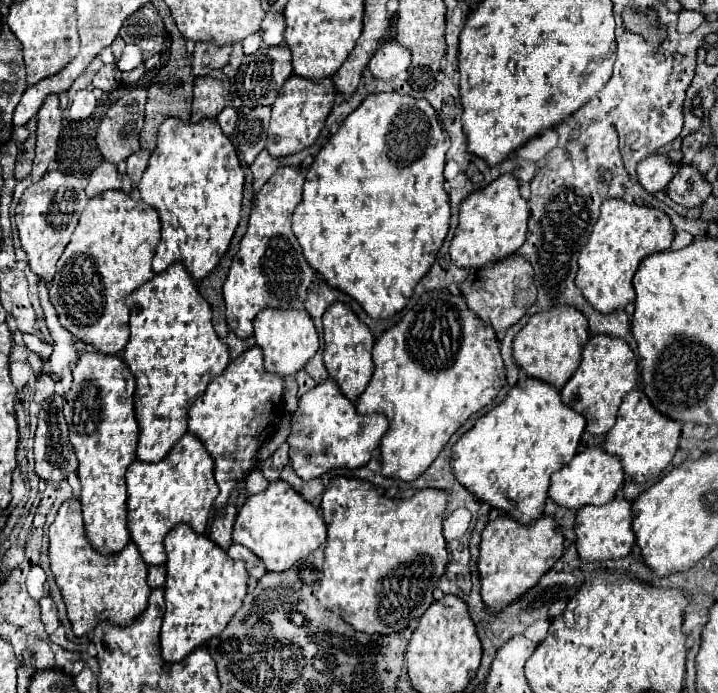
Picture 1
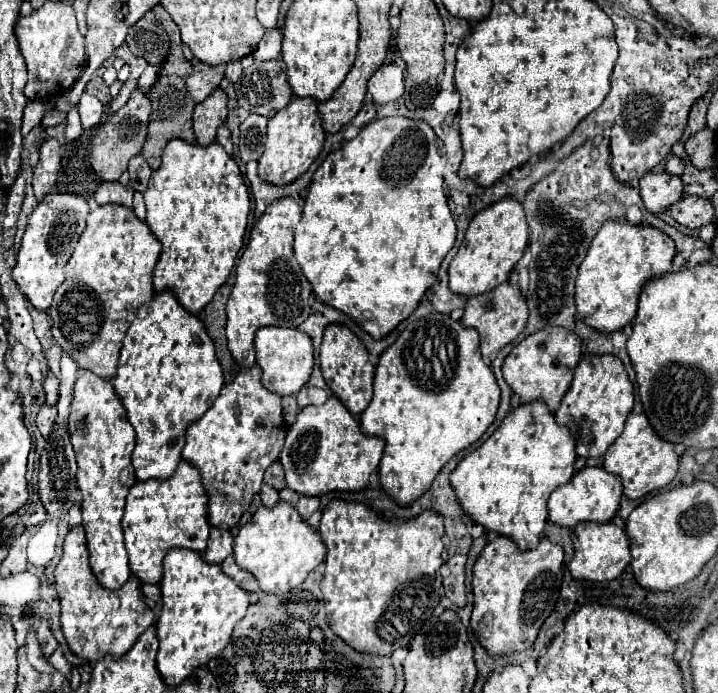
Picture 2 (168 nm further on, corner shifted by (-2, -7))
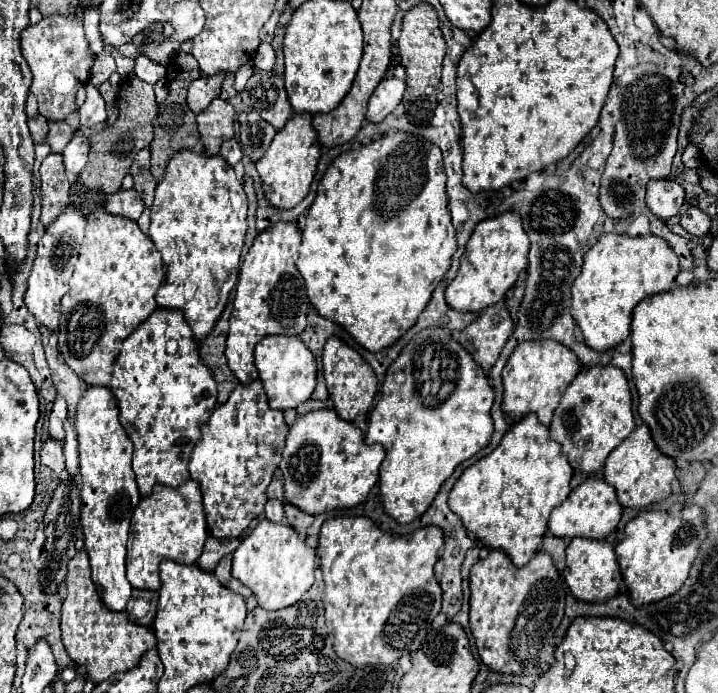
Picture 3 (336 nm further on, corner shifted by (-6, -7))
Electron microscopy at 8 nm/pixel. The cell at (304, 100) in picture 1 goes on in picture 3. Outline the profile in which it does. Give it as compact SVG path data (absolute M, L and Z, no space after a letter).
M308 113L294 115L290 123L280 133L276 133L264 157L256 163L256 171L262 179L268 203L276 209L294 209L308 195L318 159L320 159L320 143L312 127L312 115Z

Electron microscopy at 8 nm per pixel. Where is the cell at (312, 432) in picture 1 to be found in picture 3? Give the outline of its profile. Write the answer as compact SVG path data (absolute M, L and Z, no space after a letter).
M320 409L306 413L290 427L282 451L284 501L308 515L356 507L364 503L368 491L378 481L384 455L382 445L366 445L362 431L350 421L340 419L336 411Z

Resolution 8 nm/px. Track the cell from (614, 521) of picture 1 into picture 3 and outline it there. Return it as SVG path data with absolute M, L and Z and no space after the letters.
M584 537L572 539L566 547L564 579L570 587L570 593L578 601L602 603L604 599L610 599L612 595L616 595L622 583L622 575L620 575L620 567L616 561L614 545L608 541L594 541L594 539L584 539Z

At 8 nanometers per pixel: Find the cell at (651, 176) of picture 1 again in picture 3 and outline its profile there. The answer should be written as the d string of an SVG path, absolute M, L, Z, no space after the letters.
M668 179L648 183L646 207L658 219L668 221L670 217L678 215L682 203L684 203L684 187L680 183Z

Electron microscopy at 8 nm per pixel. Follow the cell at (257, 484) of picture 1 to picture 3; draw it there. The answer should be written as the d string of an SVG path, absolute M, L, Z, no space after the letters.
M268 499L266 509L264 509L264 515L272 523L280 523L284 519L284 503L278 501L278 499Z

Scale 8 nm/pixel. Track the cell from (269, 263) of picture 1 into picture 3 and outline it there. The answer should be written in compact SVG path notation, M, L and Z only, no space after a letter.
M280 221L254 239L248 255L242 261L224 351L230 371L242 385L258 379L258 371L254 367L254 347L260 339L266 335L298 335L306 327L310 301L306 295L304 279L296 269L298 247L300 233L296 223Z

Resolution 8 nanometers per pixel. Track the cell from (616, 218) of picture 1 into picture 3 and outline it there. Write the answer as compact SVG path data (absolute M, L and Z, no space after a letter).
M602 235L584 255L582 273L572 285L570 313L580 327L584 343L594 351L606 351L626 341L632 309L644 297L672 291L678 271L678 257L662 237Z

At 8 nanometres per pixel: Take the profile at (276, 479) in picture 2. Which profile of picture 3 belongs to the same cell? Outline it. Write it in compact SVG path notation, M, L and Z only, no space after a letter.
M276 473L274 475L274 479L270 481L270 485L268 485L268 489L266 489L266 497L270 499L282 499L282 495L284 495L284 487L282 487L282 475L280 473Z

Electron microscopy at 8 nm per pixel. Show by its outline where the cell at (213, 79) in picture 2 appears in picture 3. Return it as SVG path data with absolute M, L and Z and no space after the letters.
M216 73L212 77L200 77L188 87L186 101L188 101L188 107L194 115L204 111L212 103L212 99L216 99L220 95L222 81L224 81L224 73Z

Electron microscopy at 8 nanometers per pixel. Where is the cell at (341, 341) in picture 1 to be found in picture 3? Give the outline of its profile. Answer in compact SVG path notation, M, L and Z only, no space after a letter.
M338 337L328 339L328 343L324 345L322 371L324 371L324 379L326 379L330 399L334 401L334 411L344 421L354 421L356 415L366 413L370 409L374 395L378 391L378 379L376 379L372 367L354 349L350 349L344 341L340 341Z

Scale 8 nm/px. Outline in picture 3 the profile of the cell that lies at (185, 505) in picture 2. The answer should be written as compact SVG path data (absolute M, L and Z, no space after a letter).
M188 479L178 489L156 485L152 495L140 499L132 515L128 557L126 557L126 579L134 589L158 591L160 589L158 565L164 559L178 561L184 565L196 563L198 555L202 553L206 537L208 537L208 529L202 509L202 493L200 487L196 487L196 481Z

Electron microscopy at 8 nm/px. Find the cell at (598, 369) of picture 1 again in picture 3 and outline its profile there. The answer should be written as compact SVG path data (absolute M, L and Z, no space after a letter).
M584 367L568 385L560 407L554 411L550 423L550 437L562 445L576 471L596 473L604 467L606 457L634 431L632 395L624 371L618 367Z

